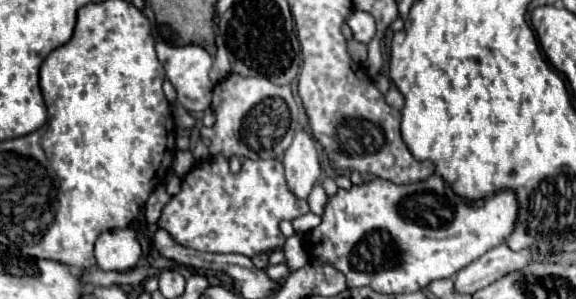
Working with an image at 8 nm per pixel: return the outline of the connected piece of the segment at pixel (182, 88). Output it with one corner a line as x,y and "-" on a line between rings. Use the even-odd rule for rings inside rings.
160,41
164,45
156,45
158,51
158,59
166,69
166,77
170,79
170,83
176,89
176,101
178,105
182,105
188,113
200,113
206,111
210,107
210,99
212,99
212,81
208,77
210,67
212,67
212,57
206,49
198,45
174,46
166,42

